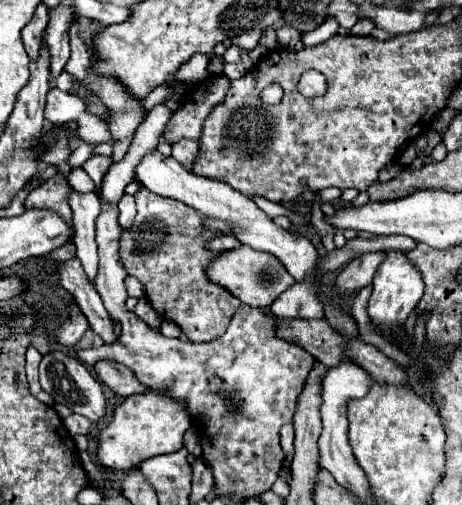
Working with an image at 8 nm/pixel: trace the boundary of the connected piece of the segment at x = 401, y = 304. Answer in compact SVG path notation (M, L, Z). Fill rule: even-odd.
M384 250L384 254L386 254L386 260L382 262L382 266L378 266L378 270L374 274L374 282L372 282L374 292L368 300L368 316L372 318L372 322L376 326L398 328L420 302L420 298L424 294L424 282L422 282L420 270L408 262L404 252Z

